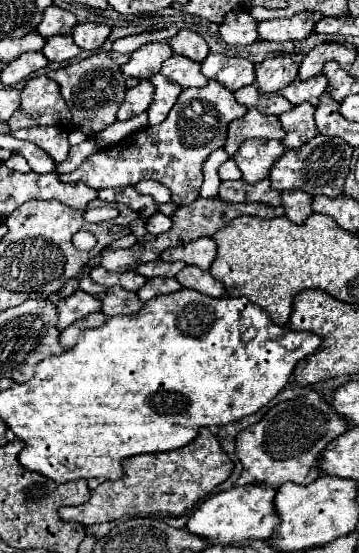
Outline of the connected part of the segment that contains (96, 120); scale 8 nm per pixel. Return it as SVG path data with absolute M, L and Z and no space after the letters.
M99 51L93 57L87 57L63 69L47 73L49 79L59 83L61 95L69 111L73 113L75 129L83 131L85 135L97 135L101 129L117 121L117 109L121 107L125 91L127 91L121 65L127 61L129 61L129 55L115 53L115 51Z

